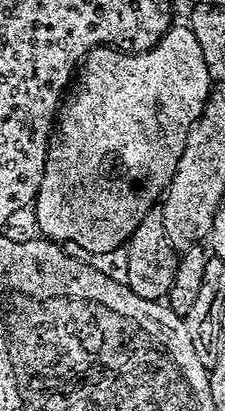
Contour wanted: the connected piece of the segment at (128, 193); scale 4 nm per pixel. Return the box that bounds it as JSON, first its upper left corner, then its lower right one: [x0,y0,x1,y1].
[34,24,209,254]

